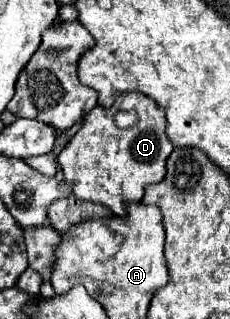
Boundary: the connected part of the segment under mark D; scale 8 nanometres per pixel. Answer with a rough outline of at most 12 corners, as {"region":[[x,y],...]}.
{"region":[[121,96],[95,106],[57,162],[81,200],[125,216],[161,182],[165,112],[117,128]]}

